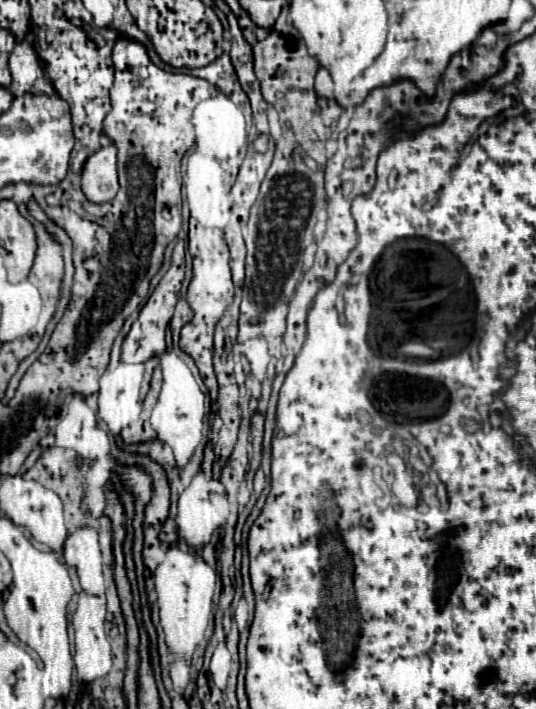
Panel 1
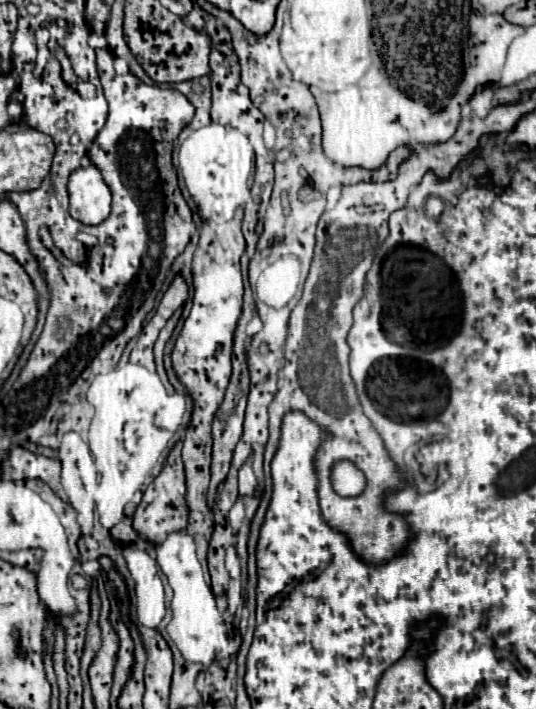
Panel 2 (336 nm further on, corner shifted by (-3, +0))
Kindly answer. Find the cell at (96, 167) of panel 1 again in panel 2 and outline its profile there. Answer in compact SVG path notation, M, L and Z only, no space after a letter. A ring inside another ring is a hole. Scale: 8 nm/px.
M96 166L78 168L68 182L70 214L82 224L100 224L110 214L112 194Z

